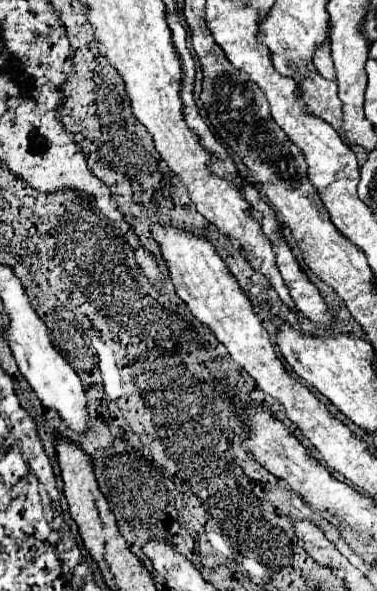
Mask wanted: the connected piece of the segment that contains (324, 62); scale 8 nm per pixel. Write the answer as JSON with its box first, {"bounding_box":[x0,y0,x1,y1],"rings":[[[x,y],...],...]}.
{"bounding_box":[314,35,336,81],"rings":[[[329,35],[326,43],[324,43],[324,45],[319,47],[318,51],[316,51],[314,59],[316,59],[316,61],[314,61],[314,65],[316,65],[318,73],[320,73],[324,79],[328,79],[328,81],[334,81],[334,79],[336,79],[336,73],[334,73],[334,67],[332,67],[332,57],[330,57]]]}

